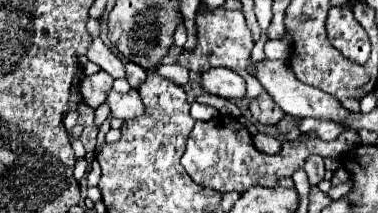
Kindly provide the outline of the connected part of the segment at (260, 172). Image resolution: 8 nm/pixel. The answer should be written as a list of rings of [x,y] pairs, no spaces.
[[[215,117],[211,121],[197,121],[189,139],[187,139],[187,149],[181,157],[181,165],[185,167],[187,175],[201,187],[215,189],[219,193],[227,191],[239,191],[245,193],[253,185],[265,185],[265,187],[275,187],[281,177],[291,177],[297,169],[305,165],[305,159],[309,155],[321,155],[321,157],[341,157],[345,155],[353,145],[359,145],[361,139],[357,131],[347,129],[339,135],[335,141],[321,141],[321,139],[311,139],[307,141],[289,141],[283,145],[281,153],[269,157],[263,153],[257,153],[253,149],[253,139],[249,131],[233,117]]]

